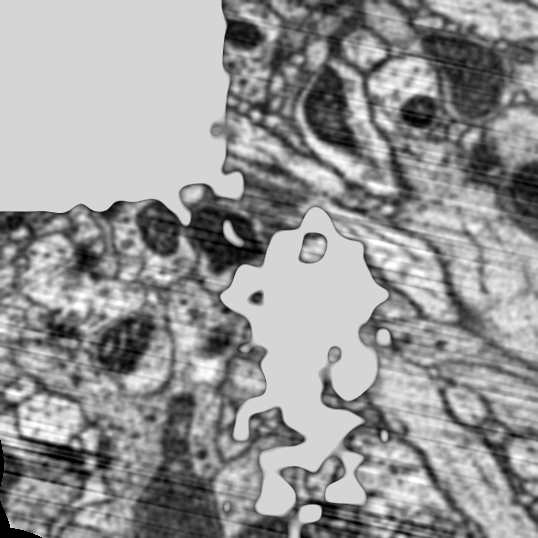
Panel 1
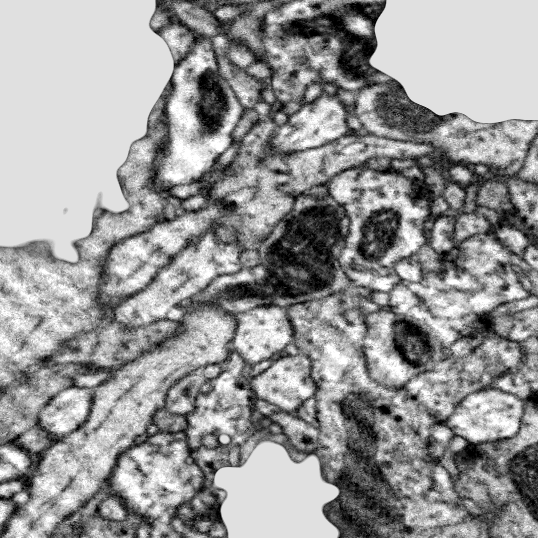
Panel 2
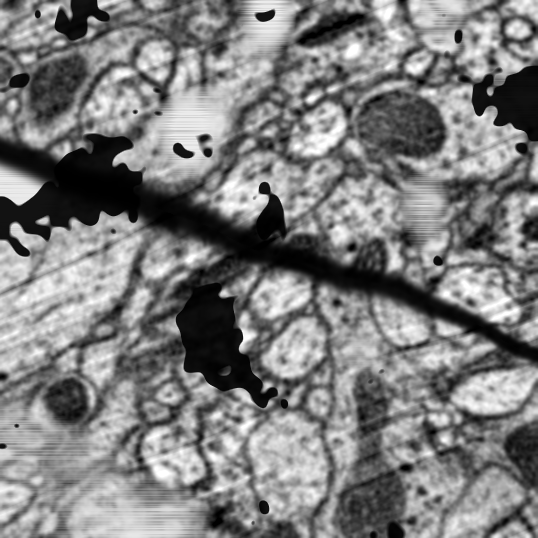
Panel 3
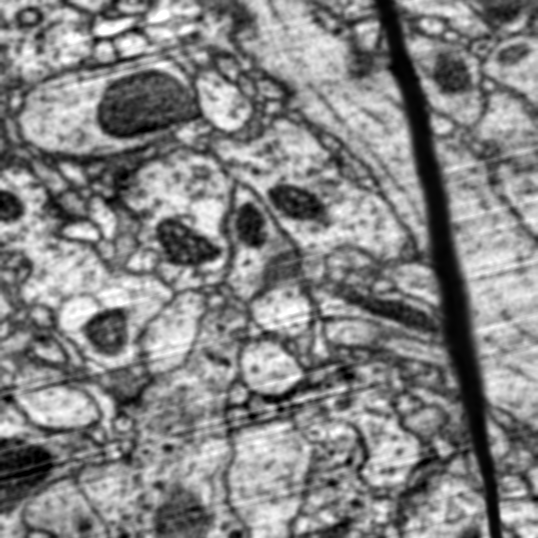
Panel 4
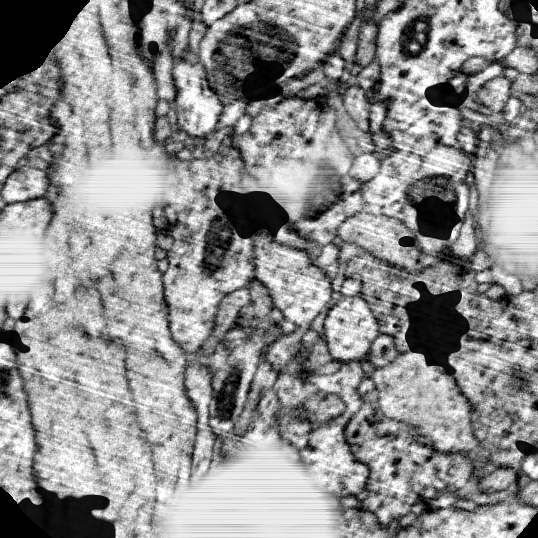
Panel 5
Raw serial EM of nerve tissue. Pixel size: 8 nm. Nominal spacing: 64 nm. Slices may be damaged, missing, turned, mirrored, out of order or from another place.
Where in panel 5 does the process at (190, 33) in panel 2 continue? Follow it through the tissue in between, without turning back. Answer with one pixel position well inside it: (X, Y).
(27, 182)

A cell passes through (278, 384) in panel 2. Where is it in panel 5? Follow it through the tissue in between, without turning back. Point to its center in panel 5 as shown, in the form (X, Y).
(351, 327)

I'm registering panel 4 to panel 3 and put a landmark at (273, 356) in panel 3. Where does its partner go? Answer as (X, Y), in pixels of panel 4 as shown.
(291, 375)

